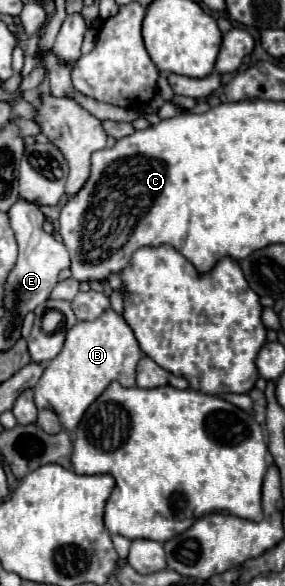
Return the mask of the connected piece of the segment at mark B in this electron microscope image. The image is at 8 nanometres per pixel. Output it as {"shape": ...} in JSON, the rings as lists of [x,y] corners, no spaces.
{"shape":[[[110,307],[94,321],[78,321],[66,333],[62,351],[46,365],[34,387],[34,403],[38,409],[46,407],[56,411],[62,425],[68,431],[74,431],[90,403],[94,403],[112,381],[118,381],[124,387],[136,385],[136,363],[140,357],[142,349],[130,325]]]}

